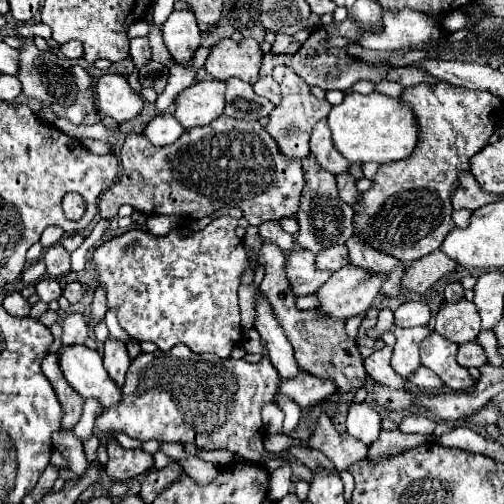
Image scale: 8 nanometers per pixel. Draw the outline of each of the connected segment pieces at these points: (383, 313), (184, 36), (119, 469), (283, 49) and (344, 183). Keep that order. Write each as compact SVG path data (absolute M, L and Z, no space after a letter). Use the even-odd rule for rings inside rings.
M381 309L379 317L377 317L377 325L367 331L367 337L369 339L379 339L379 335L383 335L391 329L393 329L393 311L391 309Z
M175 11L167 19L167 25L163 25L161 31L171 57L181 65L191 67L193 53L201 45L201 33L199 33L195 15L189 11Z
M117 441L107 443L109 461L105 473L113 481L125 481L153 469L153 457L143 449L123 449Z
M277 35L275 43L273 43L275 53L297 53L299 49L301 49L301 43L297 43L295 37L291 37L291 35Z
M341 173L337 175L337 185L339 185L339 195L343 201L347 201L349 205L355 205L355 201L359 201L361 193L355 187L357 179L351 173Z

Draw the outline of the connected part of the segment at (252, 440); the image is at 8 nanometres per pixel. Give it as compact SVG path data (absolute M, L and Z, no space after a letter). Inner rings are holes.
M175 345L169 351L153 351L143 353L133 359L127 379L123 385L125 399L131 401L131 409L111 409L111 413L103 413L95 421L95 429L99 431L121 431L127 433L133 439L149 441L155 439L159 443L195 443L199 449L211 451L211 449L229 449L233 455L241 455L247 461L265 463L267 459L275 459L277 455L271 455L263 447L263 421L261 421L261 409L263 405L273 401L273 395L279 387L281 379L277 369L271 365L267 357L263 357L259 363L247 363L245 359L221 359L215 355L199 355L193 353L187 345Z

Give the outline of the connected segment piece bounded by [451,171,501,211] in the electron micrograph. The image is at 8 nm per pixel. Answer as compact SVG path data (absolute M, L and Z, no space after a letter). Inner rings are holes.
M461 171L459 177L457 177L457 187L451 195L451 203L453 203L453 209L469 209L469 211L475 211L479 207L485 207L487 203L491 201L497 201L501 197L497 195L489 195L489 193L483 193L483 189L479 189L479 183L475 181L475 177L467 171Z

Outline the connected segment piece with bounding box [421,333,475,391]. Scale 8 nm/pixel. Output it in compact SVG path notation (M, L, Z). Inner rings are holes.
M433 333L427 339L423 339L421 365L435 371L441 377L441 381L453 391L471 389L475 383L469 371L461 367L455 357L457 357L457 343L447 341L439 333Z

